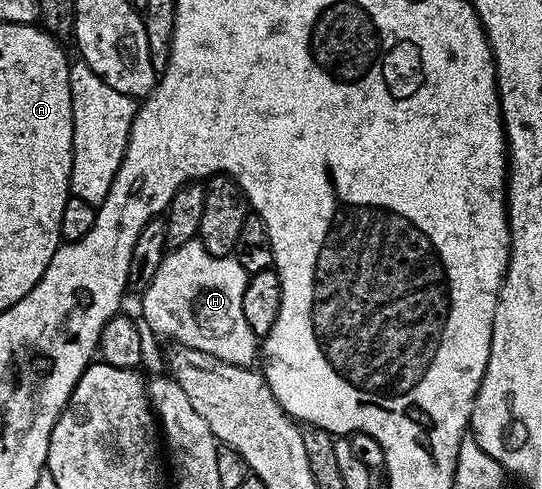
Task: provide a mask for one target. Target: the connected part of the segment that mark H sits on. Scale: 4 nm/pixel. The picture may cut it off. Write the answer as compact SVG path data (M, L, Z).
M200 240L188 241L178 249L166 252L163 263L159 263L159 271L155 271L155 279L151 279L151 283L140 294L140 316L158 338L170 337L170 342L203 351L215 359L223 359L223 363L252 366L253 360L259 357L259 339L251 327L247 327L247 318L243 316L243 291L249 279L250 274L246 273L236 257L216 257L201 246Z

